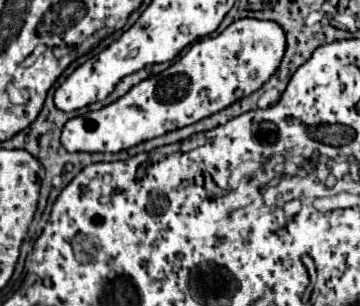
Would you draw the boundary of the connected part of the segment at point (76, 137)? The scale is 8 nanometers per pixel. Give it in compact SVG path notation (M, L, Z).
M241 18L227 26L221 34L197 40L185 56L181 56L175 64L171 64L165 72L143 80L139 86L133 86L125 96L115 100L113 104L87 112L83 116L71 118L61 134L61 144L67 152L121 152L135 144L147 142L151 138L163 136L171 130L195 124L233 102L249 96L251 92L259 90L279 68L281 58L285 54L285 32L277 22L271 20L255 20L255 18Z

